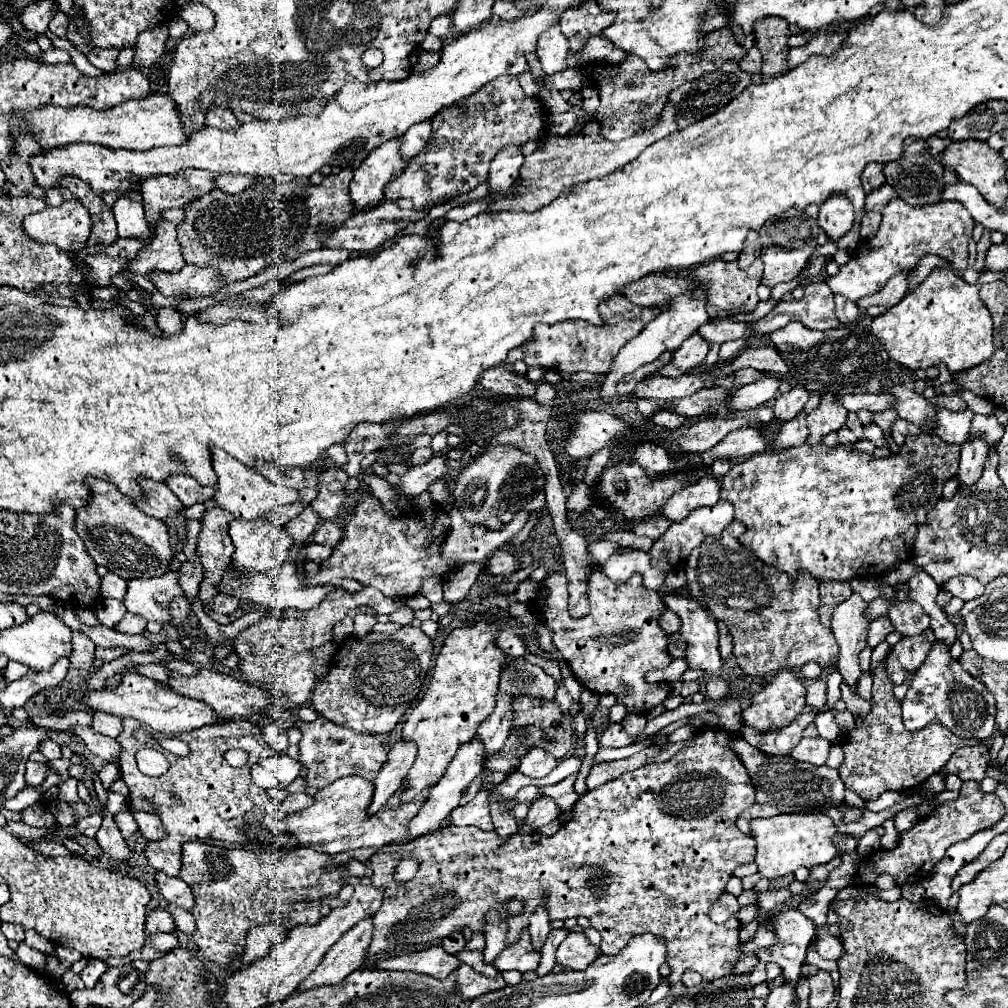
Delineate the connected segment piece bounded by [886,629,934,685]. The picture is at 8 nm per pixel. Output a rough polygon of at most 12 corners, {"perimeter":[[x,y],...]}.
{"perimeter":[[932,629],[904,637],[886,657],[888,677],[900,685],[926,659]]}

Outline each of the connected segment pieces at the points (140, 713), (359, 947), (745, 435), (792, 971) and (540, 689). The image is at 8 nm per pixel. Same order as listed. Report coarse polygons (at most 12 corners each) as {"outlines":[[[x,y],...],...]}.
{"outlines":[[[128,671],[92,691],[92,711],[176,735],[226,723],[212,707]],[[372,919],[348,929],[296,991],[336,985],[364,963]],[[740,427],[702,459],[746,459],[764,453],[766,439],[756,427]],[[796,909],[772,919],[776,947],[760,961],[778,963],[796,983],[816,925]],[[524,659],[506,663],[500,687],[510,695],[554,699],[556,681]]]}

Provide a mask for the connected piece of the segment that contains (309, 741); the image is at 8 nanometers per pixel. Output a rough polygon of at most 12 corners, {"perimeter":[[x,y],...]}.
{"perimeter":[[324,717],[298,721],[306,785],[376,779],[386,749]]}

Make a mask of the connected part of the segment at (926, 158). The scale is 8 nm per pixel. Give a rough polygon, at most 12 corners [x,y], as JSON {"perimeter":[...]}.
{"perimeter":[[906,139],[884,167],[886,183],[912,205],[940,201],[944,167],[924,139]]}

